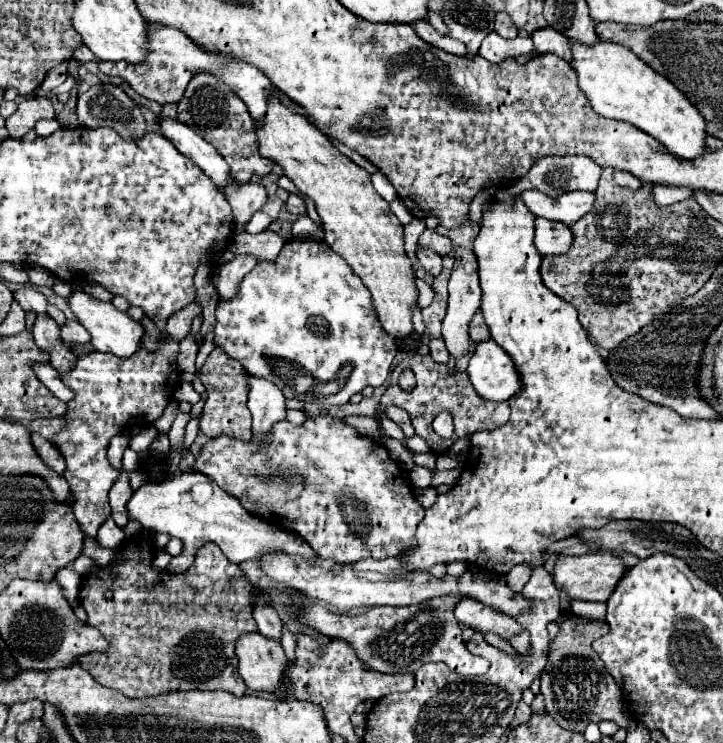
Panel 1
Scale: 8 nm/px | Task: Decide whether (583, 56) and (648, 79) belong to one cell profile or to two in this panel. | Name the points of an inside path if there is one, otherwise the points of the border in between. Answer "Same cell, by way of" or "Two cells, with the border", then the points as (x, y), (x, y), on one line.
Same cell, by way of (588, 55), (612, 68)

